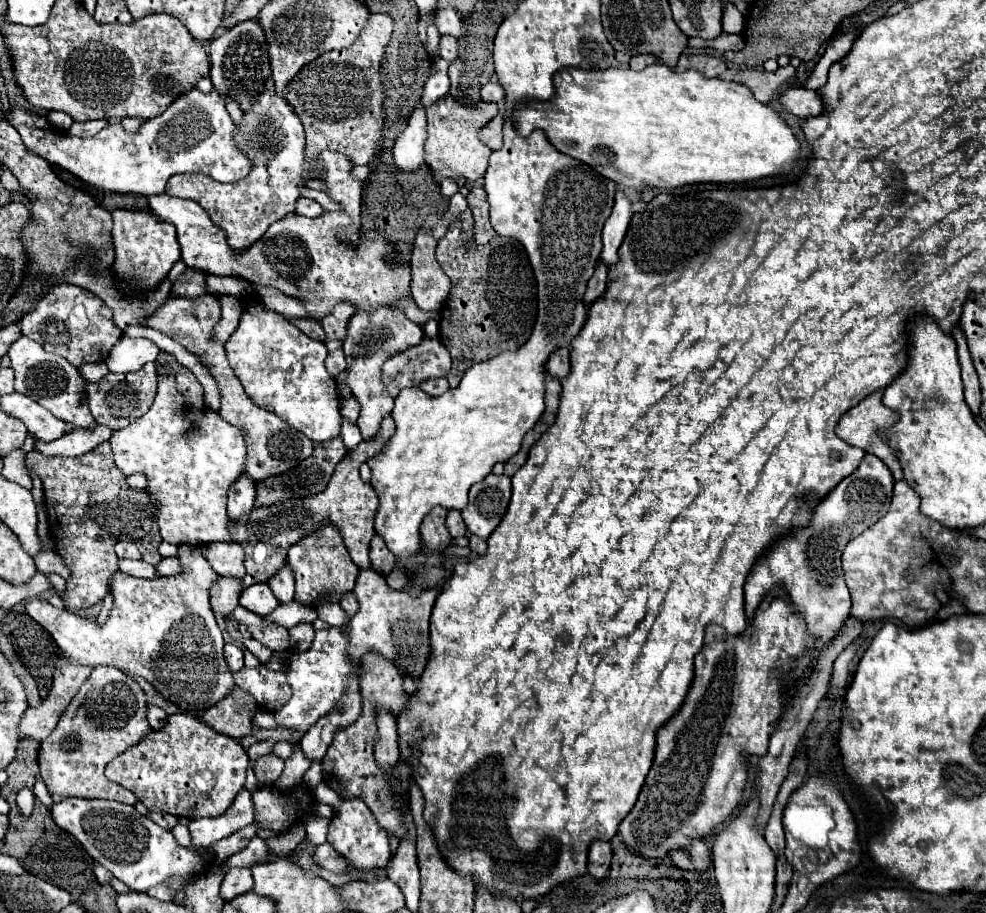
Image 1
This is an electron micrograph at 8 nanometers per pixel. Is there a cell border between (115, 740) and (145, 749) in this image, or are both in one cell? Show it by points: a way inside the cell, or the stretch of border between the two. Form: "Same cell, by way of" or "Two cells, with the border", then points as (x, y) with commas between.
Two cells, with the border (109, 780), (104, 774), (105, 767), (117, 755), (124, 753), (127, 749), (141, 741), (141, 739), (144, 739), (145, 735), (148, 735), (152, 728)

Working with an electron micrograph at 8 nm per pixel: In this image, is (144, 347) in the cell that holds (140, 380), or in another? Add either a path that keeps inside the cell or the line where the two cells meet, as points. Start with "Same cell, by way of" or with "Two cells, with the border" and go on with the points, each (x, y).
Two cells, with the border (110, 372), (116, 374), (135, 372), (139, 371), (139, 369), (142, 369), (146, 364), (149, 364), (150, 362), (155, 362)

